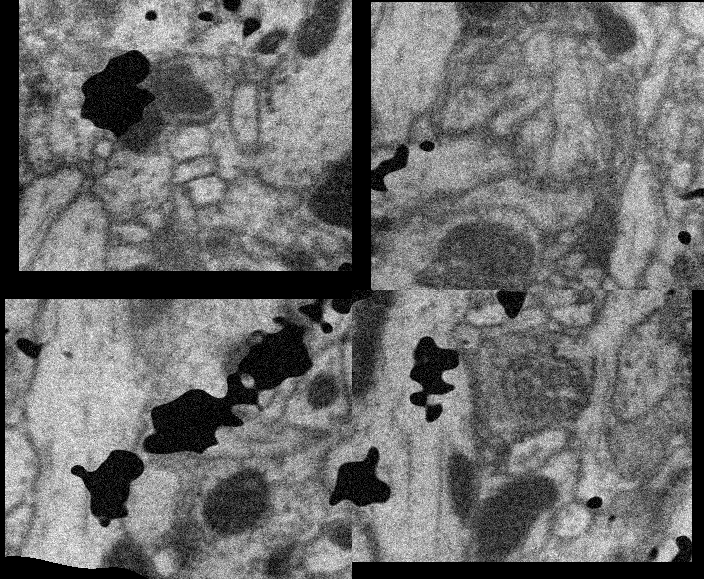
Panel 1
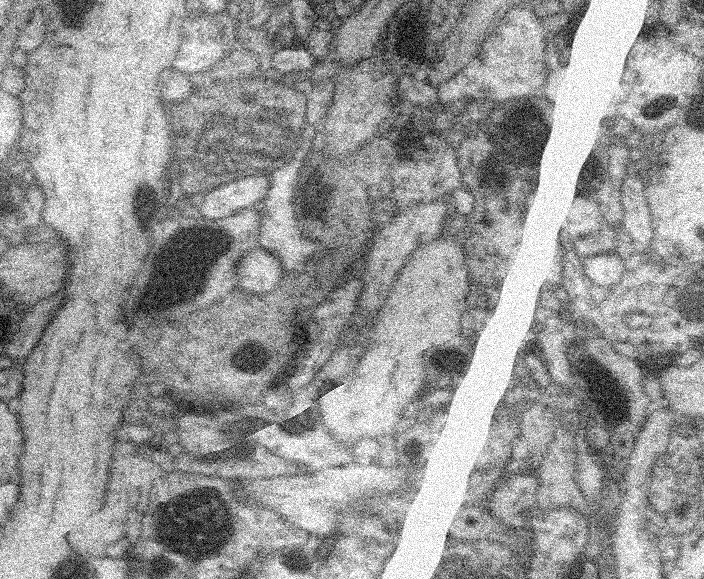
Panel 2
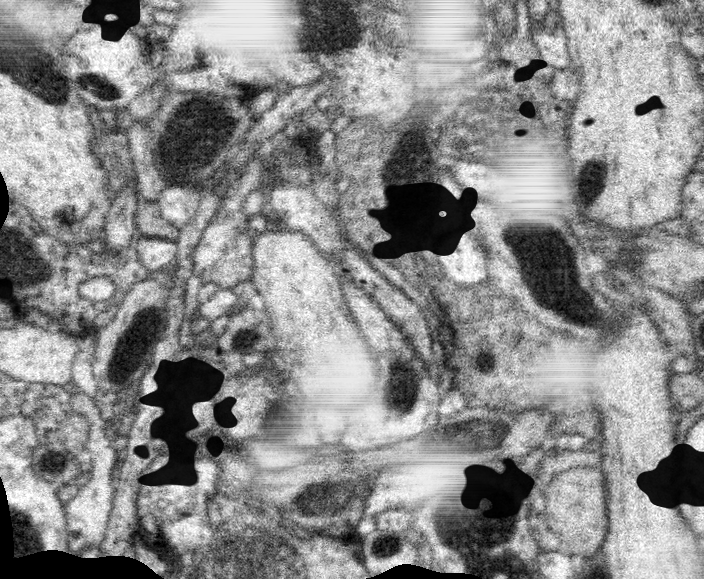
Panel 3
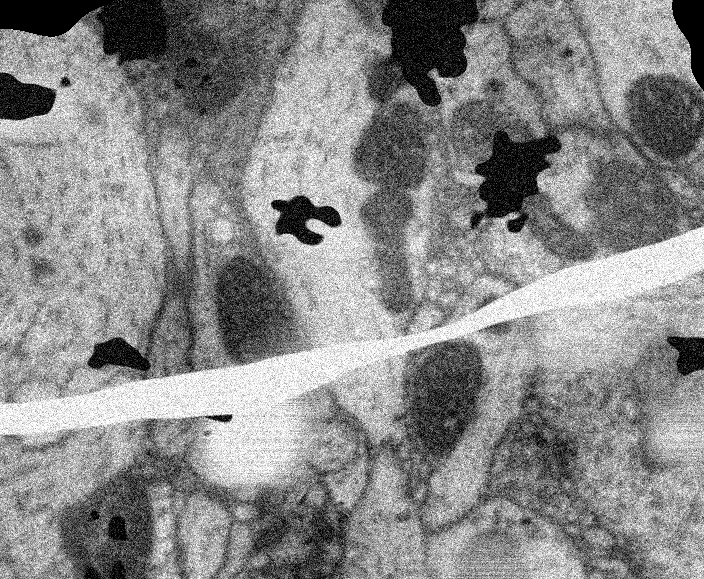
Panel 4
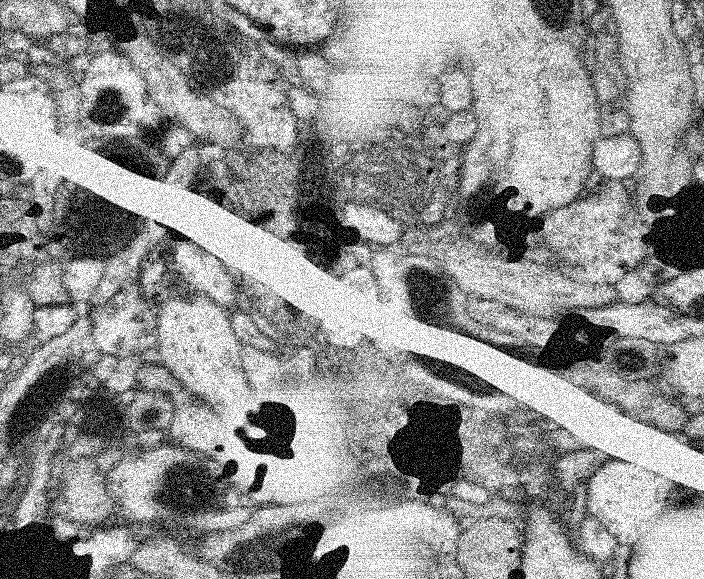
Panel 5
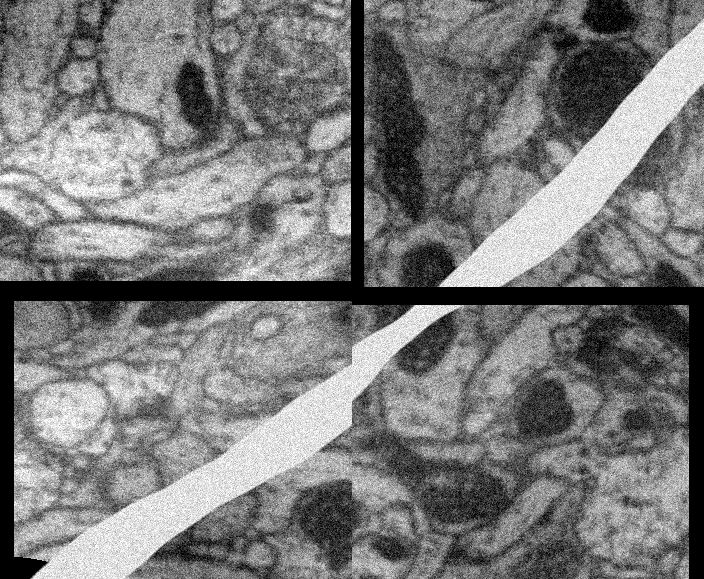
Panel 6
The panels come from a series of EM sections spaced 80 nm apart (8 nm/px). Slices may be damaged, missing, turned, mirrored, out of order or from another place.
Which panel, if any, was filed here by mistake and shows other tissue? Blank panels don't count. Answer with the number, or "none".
4

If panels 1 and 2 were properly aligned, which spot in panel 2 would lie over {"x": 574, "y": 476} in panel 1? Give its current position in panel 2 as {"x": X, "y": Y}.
{"x": 257, "y": 228}

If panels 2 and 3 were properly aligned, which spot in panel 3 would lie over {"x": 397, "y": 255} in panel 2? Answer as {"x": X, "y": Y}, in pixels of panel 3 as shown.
{"x": 325, "y": 249}

